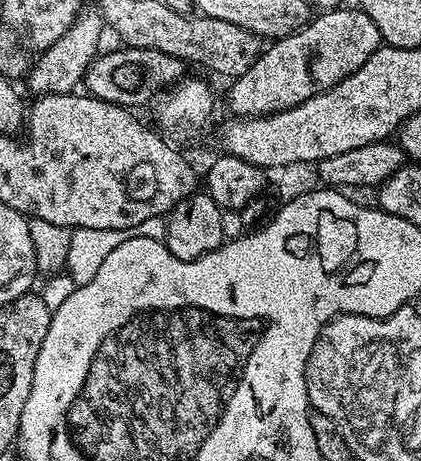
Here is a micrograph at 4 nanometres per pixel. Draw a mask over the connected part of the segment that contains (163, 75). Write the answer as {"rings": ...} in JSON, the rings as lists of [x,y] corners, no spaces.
{"rings":[[[120,48],[113,49],[110,53],[102,52],[89,64],[83,80],[83,89],[88,96],[98,97],[116,105],[138,107],[137,105],[147,104],[153,96],[156,98],[174,88],[186,76],[186,62],[163,51]]]}

